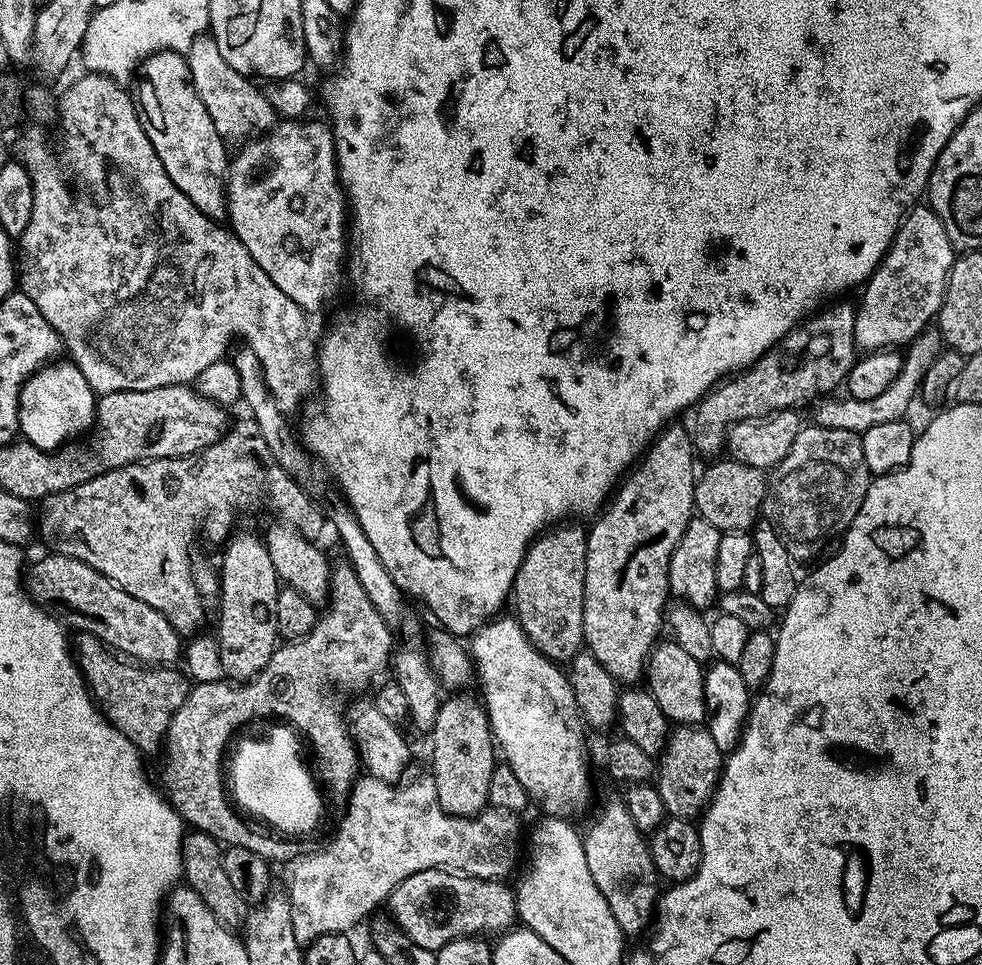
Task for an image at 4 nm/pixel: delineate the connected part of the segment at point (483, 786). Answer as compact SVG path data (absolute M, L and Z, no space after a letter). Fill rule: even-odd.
M456 690L445 695L440 701L438 718L434 718L434 726L430 729L430 775L436 783L440 805L451 816L476 816L489 807L490 778L498 765L498 749L492 739L487 707L470 693L468 690Z

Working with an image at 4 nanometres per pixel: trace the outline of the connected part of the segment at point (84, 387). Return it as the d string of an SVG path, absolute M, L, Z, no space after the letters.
M60 363L45 364L25 384L20 385L19 435L43 452L55 452L57 448L63 448L65 444L83 437L96 419L98 396L92 391L90 382L82 378L82 370L78 370L76 364Z

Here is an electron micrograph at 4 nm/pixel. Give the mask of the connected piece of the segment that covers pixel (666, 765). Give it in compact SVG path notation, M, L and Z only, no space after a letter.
M676 726L671 729L654 777L656 789L668 808L669 817L696 818L703 813L708 801L716 793L725 759L725 753L718 750L707 727Z

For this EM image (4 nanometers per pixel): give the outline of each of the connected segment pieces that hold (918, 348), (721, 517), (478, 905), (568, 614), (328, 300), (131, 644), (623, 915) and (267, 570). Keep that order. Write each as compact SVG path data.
M925 330L907 345L906 351L903 353L904 365L898 374L898 378L894 378L894 382L890 382L890 386L886 386L886 390L882 390L882 394L878 394L878 398L862 398L855 400L853 396L845 395L844 400L832 400L836 398L824 398L815 405L816 420L815 423L822 428L833 428L834 430L850 430L851 432L863 433L870 430L870 426L878 426L882 422L890 422L891 420L905 419L909 414L908 403L913 399L917 399L920 383L926 374L926 370L930 370L930 362L934 362L934 358L938 358L938 354L942 351L942 341L939 331Z
M720 458L709 464L712 465L705 472L701 471L696 481L696 512L702 518L706 518L706 522L713 524L720 533L734 530L749 531L762 516L764 495L768 489L765 469L746 466L731 458Z
M443 868L422 870L418 874L410 874L388 896L386 908L392 911L391 919L395 925L410 937L418 946L438 949L446 946L446 942L457 940L463 936L487 937L487 932L503 934L517 923L516 898L511 887L499 880L479 880L473 876L462 876Z
M561 522L555 526L549 527L547 530L540 533L533 540L532 544L526 550L526 554L522 558L522 566L518 566L518 574L516 580L512 584L511 595L516 596L516 612L514 611L515 619L520 621L522 630L530 638L530 642L534 645L542 655L546 658L557 662L569 662L581 652L585 647L584 643L584 587L586 586L586 546L588 545L587 531L582 527L579 528L579 523L576 522Z
M288 118L283 122L277 122L268 129L267 132L249 139L243 145L240 153L231 157L228 165L228 174L226 177L226 191L228 194L228 215L227 223L231 231L235 232L237 238L250 250L250 258L270 274L270 282L290 298L290 302L297 304L305 314L320 312L327 304L332 304L336 300L336 295L340 292L340 271L344 268L344 232L346 236L346 197L344 186L340 183L340 177L336 171L336 151L332 141L332 130L327 123L319 124L313 118L305 119L303 122L297 122L295 119Z
M47 554L26 572L26 591L41 608L77 633L94 634L113 652L145 666L172 666L181 659L182 637L154 606L138 602L110 578L73 556Z
M616 798L601 806L596 821L588 829L585 827L582 835L586 866L590 866L594 886L598 886L602 898L606 898L610 914L614 914L625 937L643 937L649 931L656 914L656 902L662 895L662 878L648 852L645 833L634 826L634 818L630 818L630 810L626 810L623 799Z
M237 529L229 535L223 548L222 562L218 567L220 616L216 631L220 662L229 681L247 682L265 668L278 646L280 579L259 533Z

